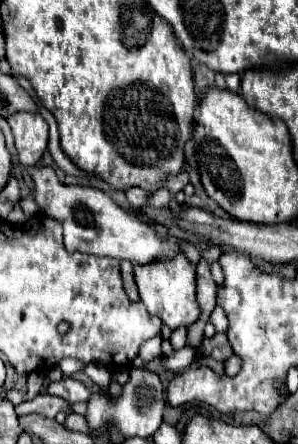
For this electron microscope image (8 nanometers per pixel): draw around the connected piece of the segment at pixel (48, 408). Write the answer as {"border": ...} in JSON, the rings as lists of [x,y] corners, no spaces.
{"border":[[[38,393],[34,399],[28,399],[20,405],[16,405],[16,415],[18,417],[24,417],[24,415],[30,415],[30,413],[36,413],[36,415],[42,415],[42,417],[56,417],[58,411],[66,409],[68,403],[60,397],[54,397],[54,395],[42,395]]]}

